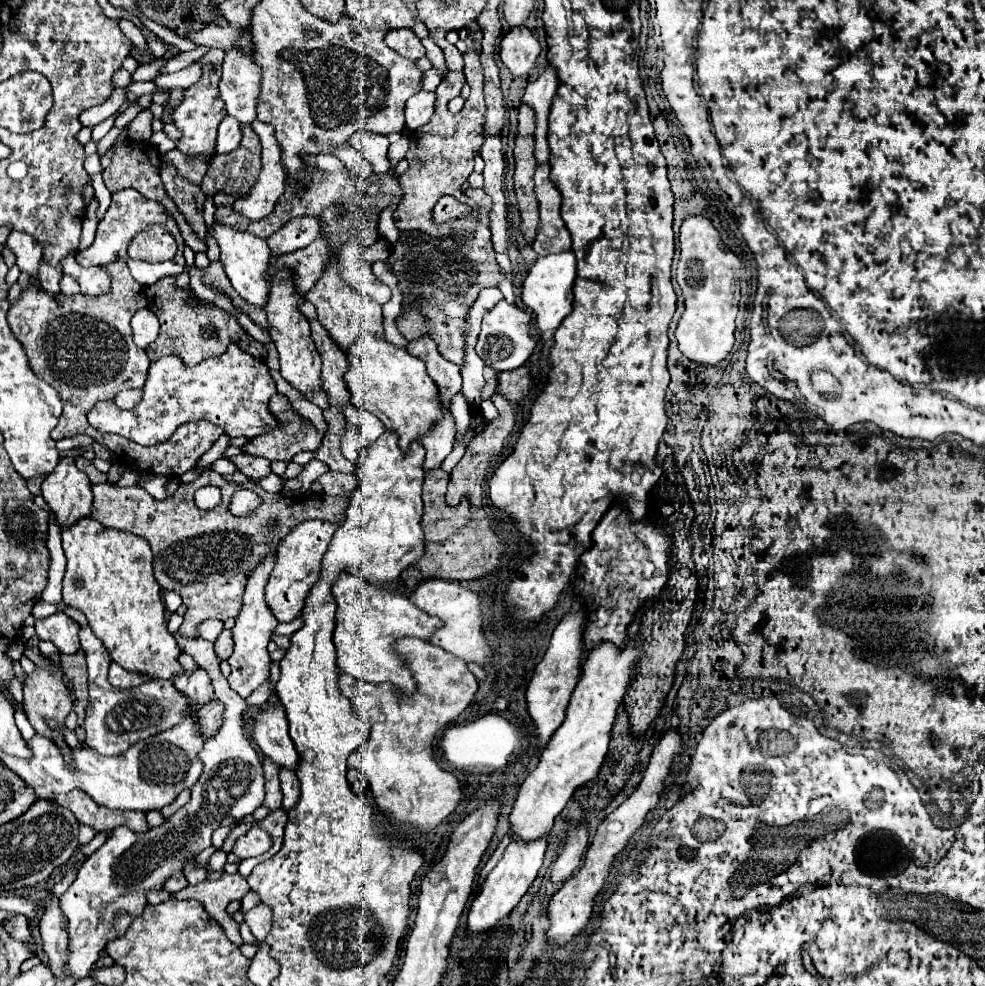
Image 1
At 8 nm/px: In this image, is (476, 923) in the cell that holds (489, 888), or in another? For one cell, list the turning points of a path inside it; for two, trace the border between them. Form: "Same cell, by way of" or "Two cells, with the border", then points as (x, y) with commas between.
Same cell, by way of (481, 922)

